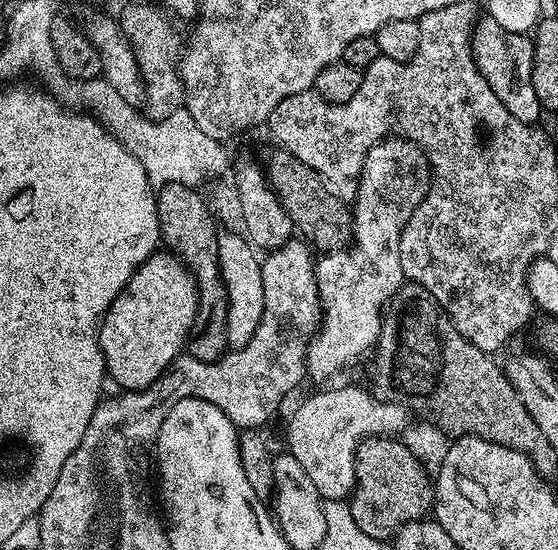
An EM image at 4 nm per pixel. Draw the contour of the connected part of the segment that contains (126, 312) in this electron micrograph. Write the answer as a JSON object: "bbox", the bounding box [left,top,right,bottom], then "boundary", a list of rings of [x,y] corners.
{"bbox":[97,249,197,391],"boundary":[[[158,249],[127,281],[115,301],[99,320],[97,340],[105,358],[105,369],[110,380],[118,383],[121,391],[142,391],[152,385],[165,370],[186,350],[189,330],[195,321],[197,286],[185,264],[168,249]]]}

